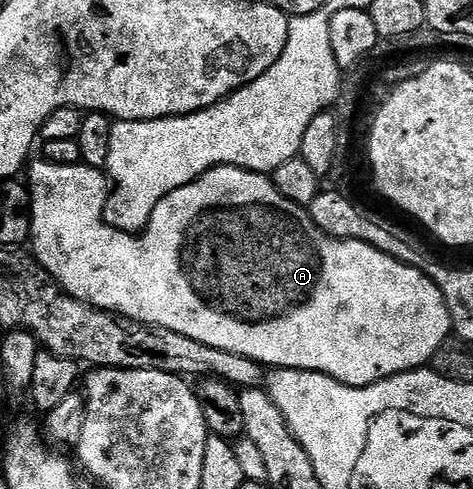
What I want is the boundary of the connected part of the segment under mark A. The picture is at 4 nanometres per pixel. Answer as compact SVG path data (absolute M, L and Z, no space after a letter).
M38 162L30 164L32 167L31 183L29 182L31 192L29 247L36 261L59 282L60 287L75 299L80 299L82 303L100 307L102 311L112 311L115 315L124 315L125 318L138 323L173 329L173 333L193 337L193 341L201 341L201 345L209 345L213 349L241 353L241 357L249 357L263 364L267 369L320 371L323 375L333 377L338 383L350 387L368 387L381 379L426 368L437 353L437 349L441 349L441 345L448 342L452 334L451 314L447 302L429 276L418 271L416 267L408 267L406 263L395 258L394 254L387 252L386 255L386 250L371 247L361 241L345 241L329 237L324 231L317 229L310 210L289 201L289 197L281 197L281 193L277 193L274 182L266 174L233 166L215 167L205 172L199 179L194 179L189 185L166 195L162 203L157 205L155 218L151 220L149 229L138 235L118 231L103 219L103 210L109 194L109 179L100 168Z

